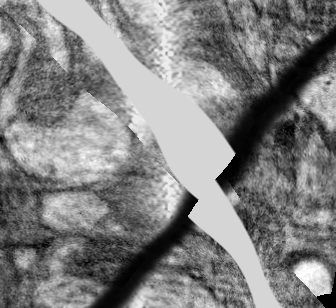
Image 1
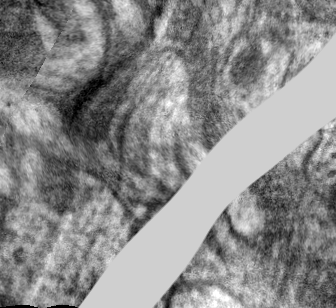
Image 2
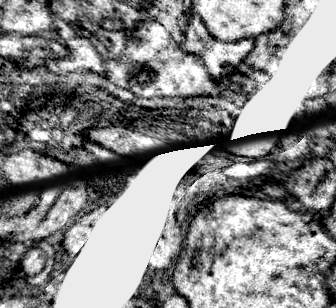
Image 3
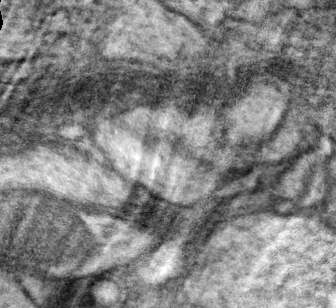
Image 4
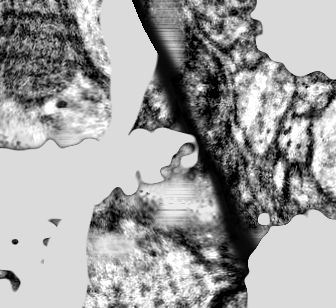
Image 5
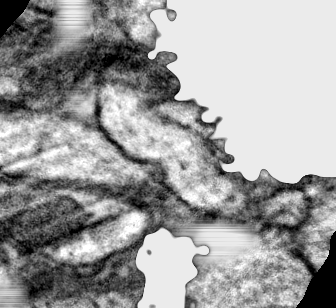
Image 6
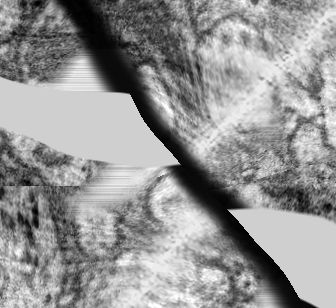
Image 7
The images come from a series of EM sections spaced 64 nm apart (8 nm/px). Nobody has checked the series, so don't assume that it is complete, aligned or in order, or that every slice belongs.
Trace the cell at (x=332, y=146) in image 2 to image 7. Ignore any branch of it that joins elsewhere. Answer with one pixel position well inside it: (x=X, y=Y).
(x=302, y=100)

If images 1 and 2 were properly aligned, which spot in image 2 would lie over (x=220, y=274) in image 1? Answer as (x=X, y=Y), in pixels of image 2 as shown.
(x=250, y=281)

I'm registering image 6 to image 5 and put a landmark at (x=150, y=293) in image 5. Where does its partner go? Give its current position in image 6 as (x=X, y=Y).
(x=240, y=281)

